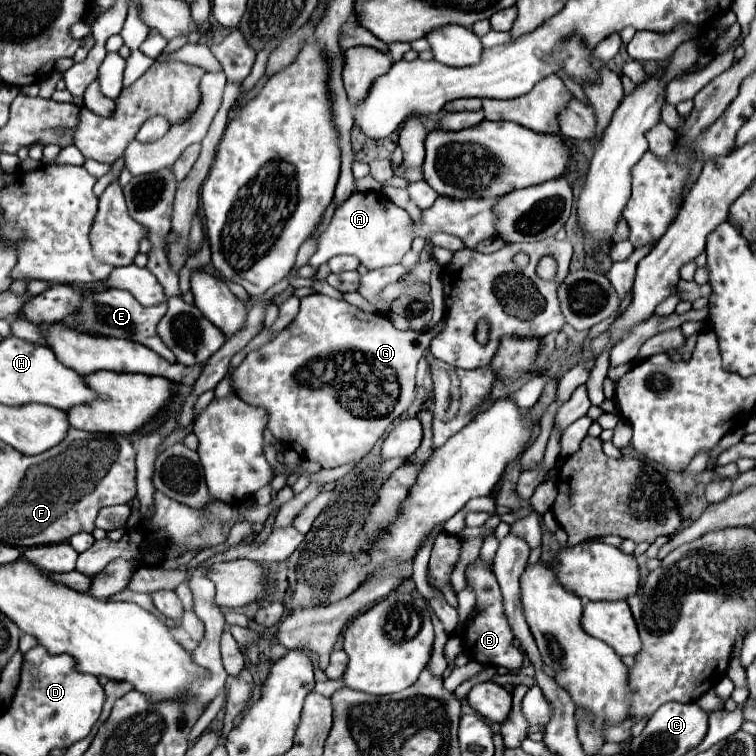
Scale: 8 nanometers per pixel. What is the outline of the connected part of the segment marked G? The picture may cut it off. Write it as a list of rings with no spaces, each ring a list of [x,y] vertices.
[[[310,295],[302,299],[298,317],[280,331],[274,341],[250,351],[234,369],[232,389],[248,405],[268,409],[268,429],[286,447],[292,447],[306,459],[318,461],[326,469],[338,467],[362,459],[384,435],[388,425],[410,407],[414,399],[416,365],[430,347],[434,335],[444,326],[445,318],[432,331],[400,331],[386,315],[364,313],[346,301],[326,295]]]

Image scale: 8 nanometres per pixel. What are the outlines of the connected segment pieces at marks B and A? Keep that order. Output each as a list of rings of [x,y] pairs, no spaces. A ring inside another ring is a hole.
[[[476,559],[472,565],[468,565],[466,575],[468,575],[468,581],[472,583],[472,587],[476,591],[476,605],[474,605],[468,621],[466,621],[466,629],[462,635],[464,653],[482,665],[506,667],[508,671],[518,671],[524,663],[524,653],[512,645],[514,635],[512,635],[512,629],[508,627],[508,619],[504,615],[502,593],[500,593],[500,587],[498,587],[494,573],[490,569],[486,569],[480,563],[480,559]]]
[[[376,191],[356,193],[334,211],[334,217],[318,241],[318,251],[312,255],[312,267],[328,263],[328,259],[336,255],[354,255],[366,269],[400,263],[414,239],[412,231],[408,231],[408,223],[412,223],[410,215],[388,197],[376,195]]]

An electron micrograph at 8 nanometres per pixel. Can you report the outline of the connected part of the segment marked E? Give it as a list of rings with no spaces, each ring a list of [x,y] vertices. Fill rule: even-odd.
[[[108,289],[108,291],[102,291],[102,293],[88,293],[88,295],[84,295],[84,301],[80,305],[78,325],[86,333],[132,339],[132,341],[142,343],[144,347],[156,351],[168,363],[178,363],[176,357],[172,355],[172,351],[166,347],[166,343],[160,339],[160,335],[156,331],[156,327],[158,327],[160,319],[164,317],[164,313],[166,313],[166,303],[144,307],[144,305],[140,305],[134,299],[134,295],[130,291],[126,291],[126,289]]]

